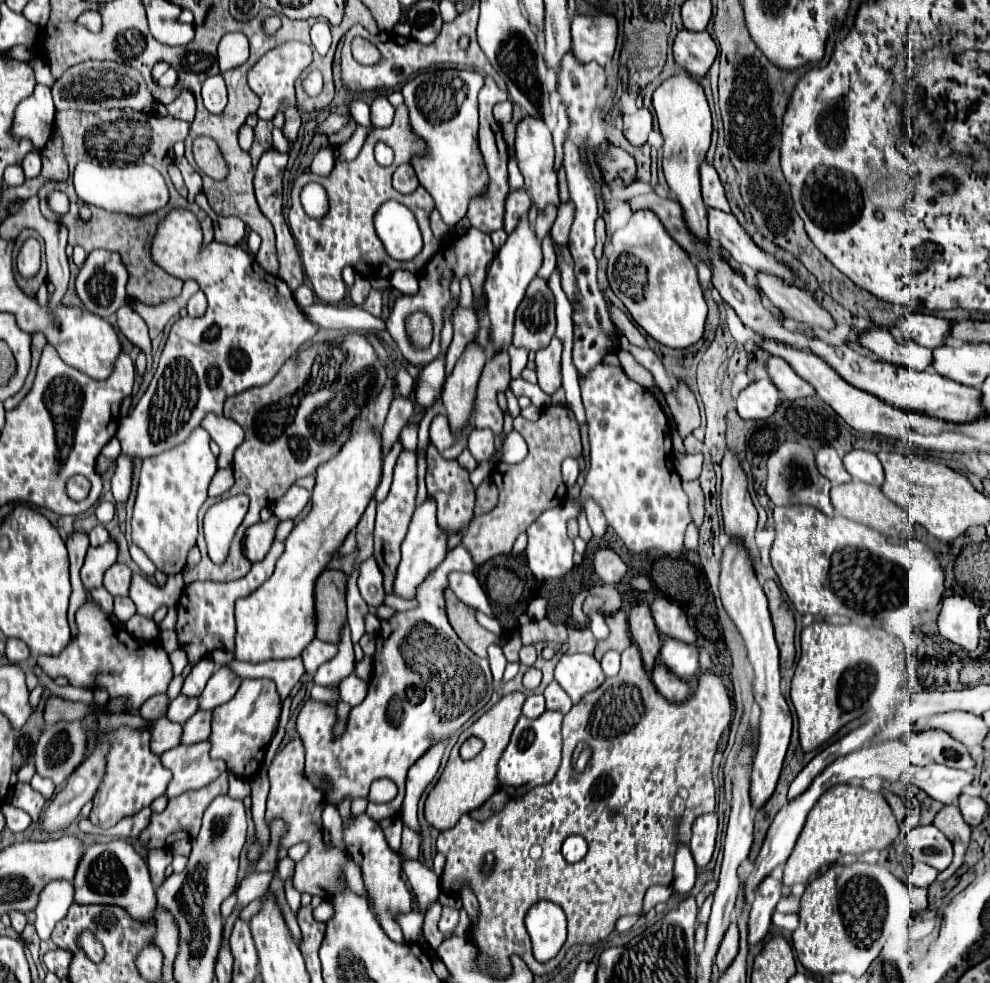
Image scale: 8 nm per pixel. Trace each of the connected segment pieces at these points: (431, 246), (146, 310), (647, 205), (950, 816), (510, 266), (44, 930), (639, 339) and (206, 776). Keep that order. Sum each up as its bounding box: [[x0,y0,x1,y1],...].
[[288,105,438,305],[132,279,198,339],[630,193,698,255],[934,805,972,881],[486,217,542,349],[32,879,74,939],[610,305,648,347],[162,741,226,799]]

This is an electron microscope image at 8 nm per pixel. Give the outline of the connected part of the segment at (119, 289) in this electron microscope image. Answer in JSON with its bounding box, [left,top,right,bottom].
[76,251,128,317]

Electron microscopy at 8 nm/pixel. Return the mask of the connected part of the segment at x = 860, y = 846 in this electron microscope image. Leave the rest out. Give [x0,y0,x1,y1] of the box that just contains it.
[784,785,898,885]

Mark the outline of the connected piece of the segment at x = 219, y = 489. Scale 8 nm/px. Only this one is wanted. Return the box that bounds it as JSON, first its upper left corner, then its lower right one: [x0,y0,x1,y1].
[210,469,234,497]

